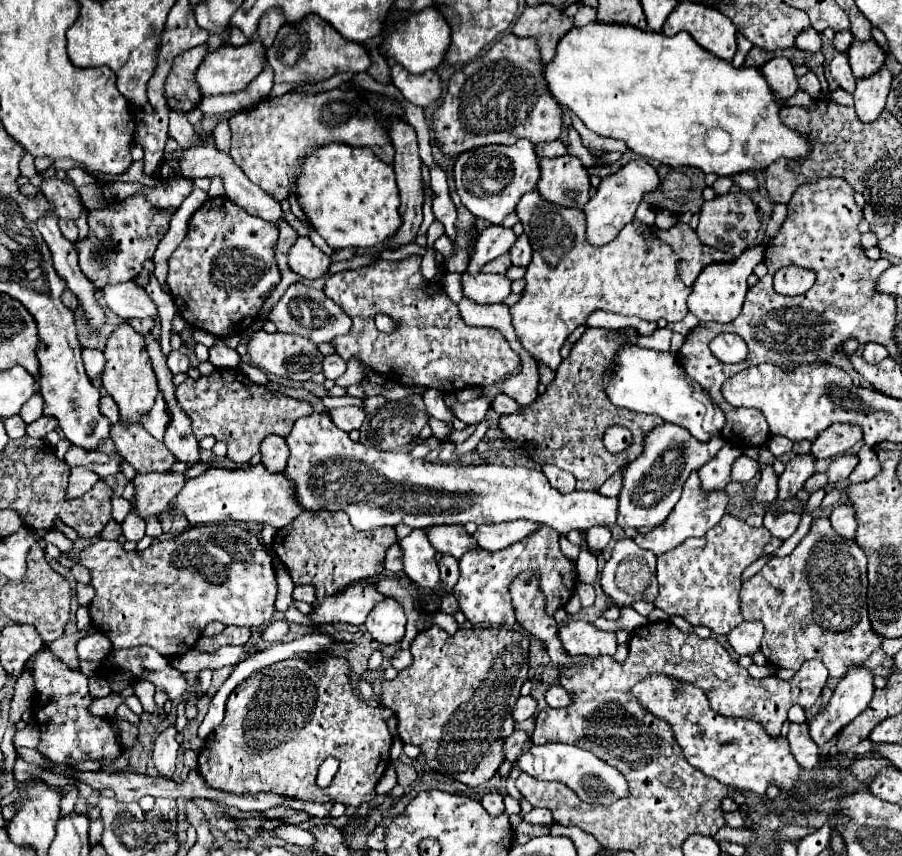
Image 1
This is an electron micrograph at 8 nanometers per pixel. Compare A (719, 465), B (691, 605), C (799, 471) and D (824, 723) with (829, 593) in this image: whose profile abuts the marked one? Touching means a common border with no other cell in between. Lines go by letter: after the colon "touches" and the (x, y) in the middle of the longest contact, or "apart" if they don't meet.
A: apart
B: touches (739, 604)
C: apart
D: touches (849, 668)

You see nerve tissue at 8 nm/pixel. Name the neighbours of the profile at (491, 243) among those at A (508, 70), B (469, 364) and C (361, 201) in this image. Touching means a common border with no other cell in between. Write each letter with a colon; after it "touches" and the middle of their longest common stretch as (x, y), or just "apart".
A: apart
B: apart
C: apart

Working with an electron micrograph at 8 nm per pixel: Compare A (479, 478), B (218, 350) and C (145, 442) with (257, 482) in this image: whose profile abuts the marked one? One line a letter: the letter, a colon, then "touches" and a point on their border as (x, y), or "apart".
A: touches (293, 490)
B: apart
C: apart

